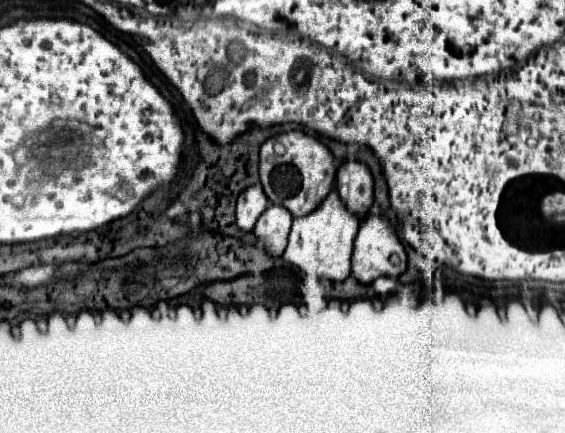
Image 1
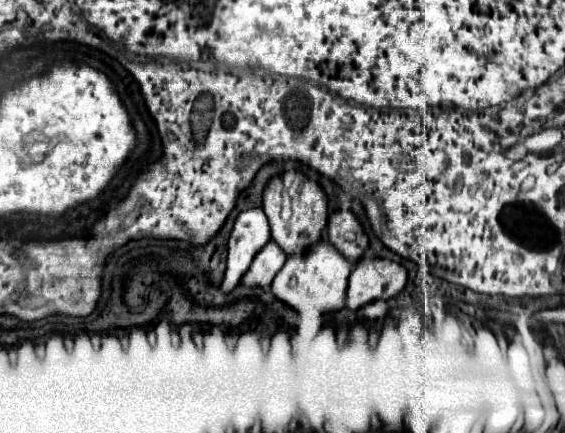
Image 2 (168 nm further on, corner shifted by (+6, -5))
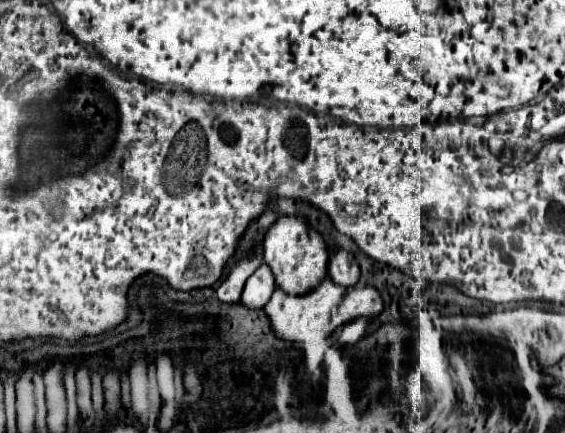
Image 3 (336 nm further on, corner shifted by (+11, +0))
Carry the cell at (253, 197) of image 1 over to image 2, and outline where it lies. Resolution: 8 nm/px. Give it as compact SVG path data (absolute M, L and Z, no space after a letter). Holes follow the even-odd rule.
M253 207L237 215L227 245L227 271L221 285L225 293L229 293L241 281L245 269L249 269L249 261L253 261L253 253L265 245L267 237L271 237L271 233L263 209Z

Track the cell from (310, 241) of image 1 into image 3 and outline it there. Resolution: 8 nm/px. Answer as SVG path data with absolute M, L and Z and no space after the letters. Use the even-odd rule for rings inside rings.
M324 278L316 290L312 290L310 294L304 294L304 296L288 296L286 292L280 292L276 288L270 302L264 308L270 330L274 332L274 336L278 340L284 340L284 342L300 342L310 336L328 336L332 332L330 314L342 302L344 294L346 294L344 288L340 288L338 284L332 284L332 280L328 280L328 278Z

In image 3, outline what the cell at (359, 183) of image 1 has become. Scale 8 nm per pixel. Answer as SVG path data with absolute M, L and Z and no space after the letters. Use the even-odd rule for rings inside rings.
M334 252L330 256L330 266L328 266L328 276L332 282L344 288L352 288L360 280L360 268L358 264L350 258L346 252Z

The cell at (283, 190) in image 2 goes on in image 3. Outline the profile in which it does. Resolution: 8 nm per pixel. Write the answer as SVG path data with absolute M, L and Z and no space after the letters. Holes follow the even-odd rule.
M284 216L274 222L264 242L264 264L270 266L276 286L288 294L302 296L312 292L328 274L328 252L322 236L302 218Z

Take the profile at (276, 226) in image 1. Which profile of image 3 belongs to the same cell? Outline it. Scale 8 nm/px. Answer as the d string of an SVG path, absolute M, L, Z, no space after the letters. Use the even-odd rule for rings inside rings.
M262 264L246 282L244 286L244 292L242 292L242 304L248 308L248 310L262 310L272 292L276 290L276 284L272 280L272 272L266 264Z

